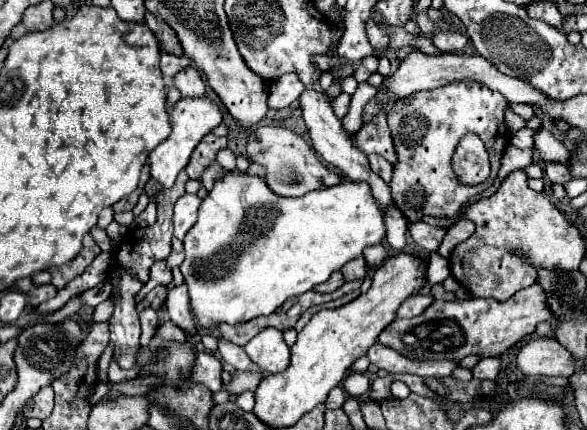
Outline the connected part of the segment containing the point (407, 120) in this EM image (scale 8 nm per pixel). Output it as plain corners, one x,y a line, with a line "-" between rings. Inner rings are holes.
455,82
435,90
415,92
407,98
399,98
387,112
387,124
393,136
393,146
397,162
393,166
391,196
395,206
411,222
423,216
455,216
471,196
485,192
499,174
501,158
507,148
507,128
505,128
505,108
507,98
489,88
477,86
473,82
-
467,132
475,132
487,146
491,160
489,182
481,186
461,186
451,168
451,156
459,138

